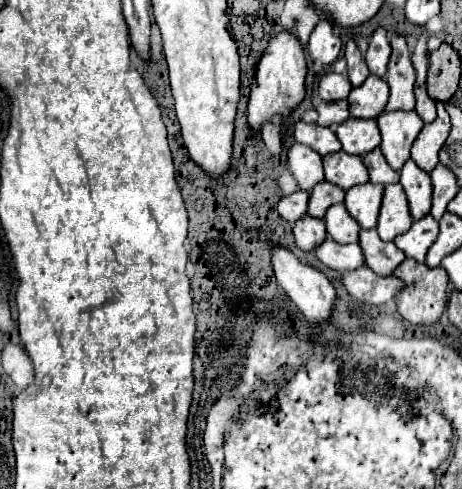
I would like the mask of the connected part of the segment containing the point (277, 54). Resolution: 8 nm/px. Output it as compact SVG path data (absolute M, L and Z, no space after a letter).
M278 32L270 38L268 48L258 64L256 78L252 82L250 102L248 102L248 122L254 132L260 132L266 120L272 120L274 114L288 116L294 106L298 106L304 98L304 78L306 78L306 58L304 46L300 44L298 36L292 32Z

